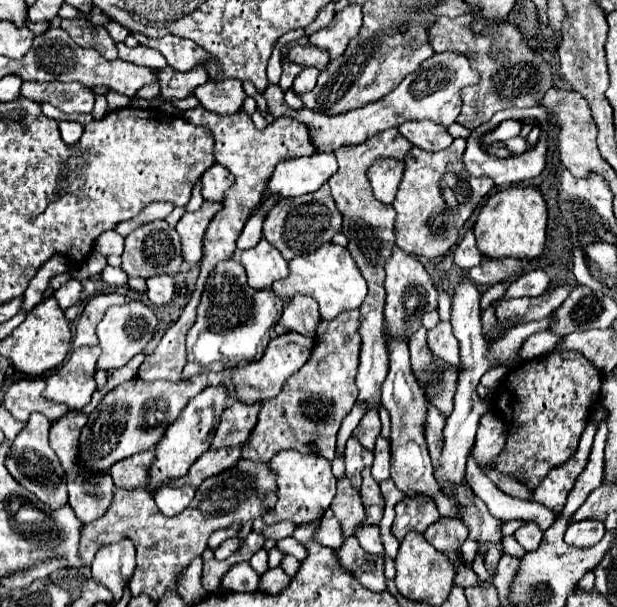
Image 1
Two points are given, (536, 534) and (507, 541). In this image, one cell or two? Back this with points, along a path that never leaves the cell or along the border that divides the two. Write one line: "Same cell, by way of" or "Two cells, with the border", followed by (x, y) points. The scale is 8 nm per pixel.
Two cells, with the border (514, 534), (516, 540), (518, 540), (518, 542), (525, 548), (525, 550), (527, 550), (527, 552)

